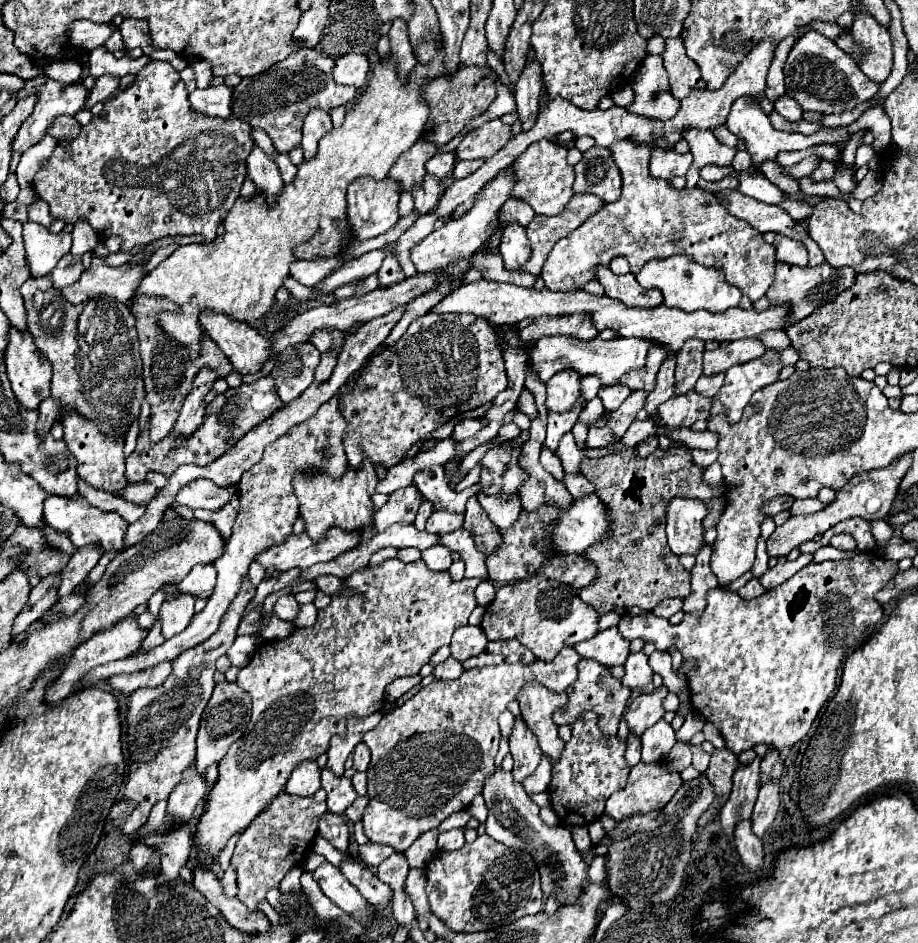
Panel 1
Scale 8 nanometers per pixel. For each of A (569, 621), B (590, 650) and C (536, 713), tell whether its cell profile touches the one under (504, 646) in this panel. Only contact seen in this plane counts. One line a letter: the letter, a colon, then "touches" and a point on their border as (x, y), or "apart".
A: touches (518, 641)
B: apart
C: apart

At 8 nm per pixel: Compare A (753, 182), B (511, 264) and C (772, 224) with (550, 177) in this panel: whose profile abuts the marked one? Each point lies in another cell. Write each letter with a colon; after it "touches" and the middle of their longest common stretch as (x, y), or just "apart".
A: apart
B: apart
C: apart

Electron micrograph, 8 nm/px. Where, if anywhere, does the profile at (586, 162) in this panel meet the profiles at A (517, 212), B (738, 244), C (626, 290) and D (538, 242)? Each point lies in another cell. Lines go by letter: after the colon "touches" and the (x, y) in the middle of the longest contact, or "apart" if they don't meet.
A: apart
B: touches (620, 175)
C: apart
D: touches (593, 194)

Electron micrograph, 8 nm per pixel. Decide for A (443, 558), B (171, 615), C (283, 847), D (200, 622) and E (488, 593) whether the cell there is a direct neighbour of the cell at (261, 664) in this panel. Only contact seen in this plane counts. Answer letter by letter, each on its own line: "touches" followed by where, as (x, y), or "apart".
A: touches (430, 568)
B: apart
C: touches (253, 819)
D: apart
E: touches (474, 595)

